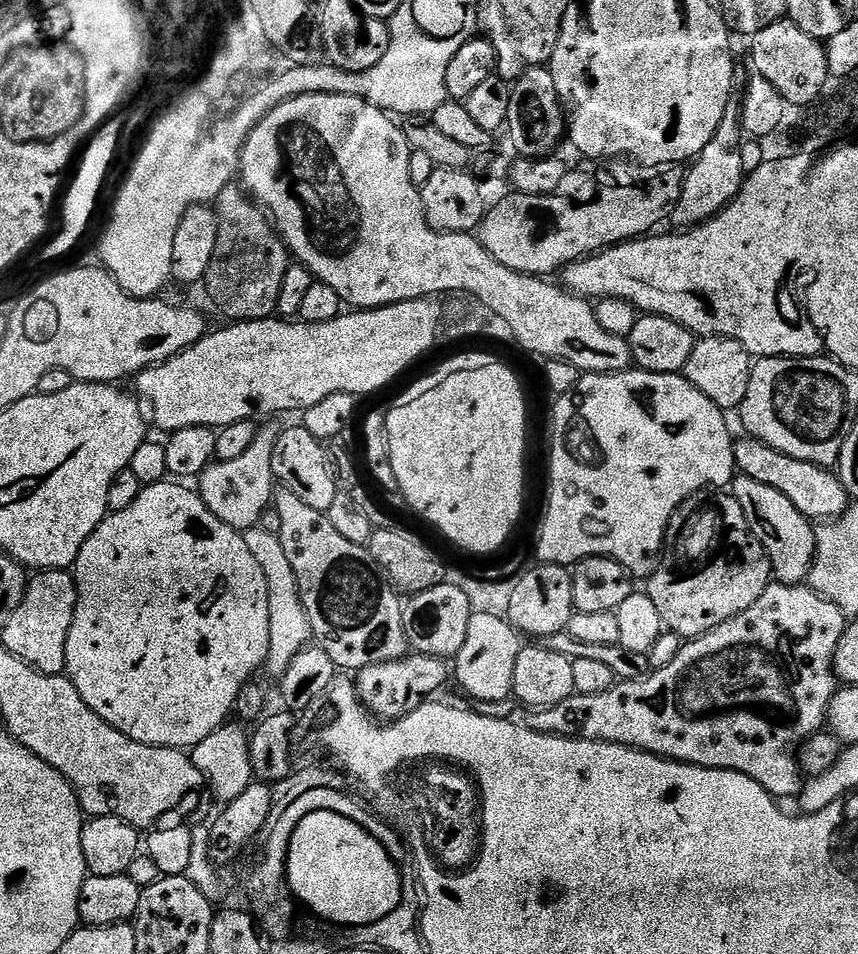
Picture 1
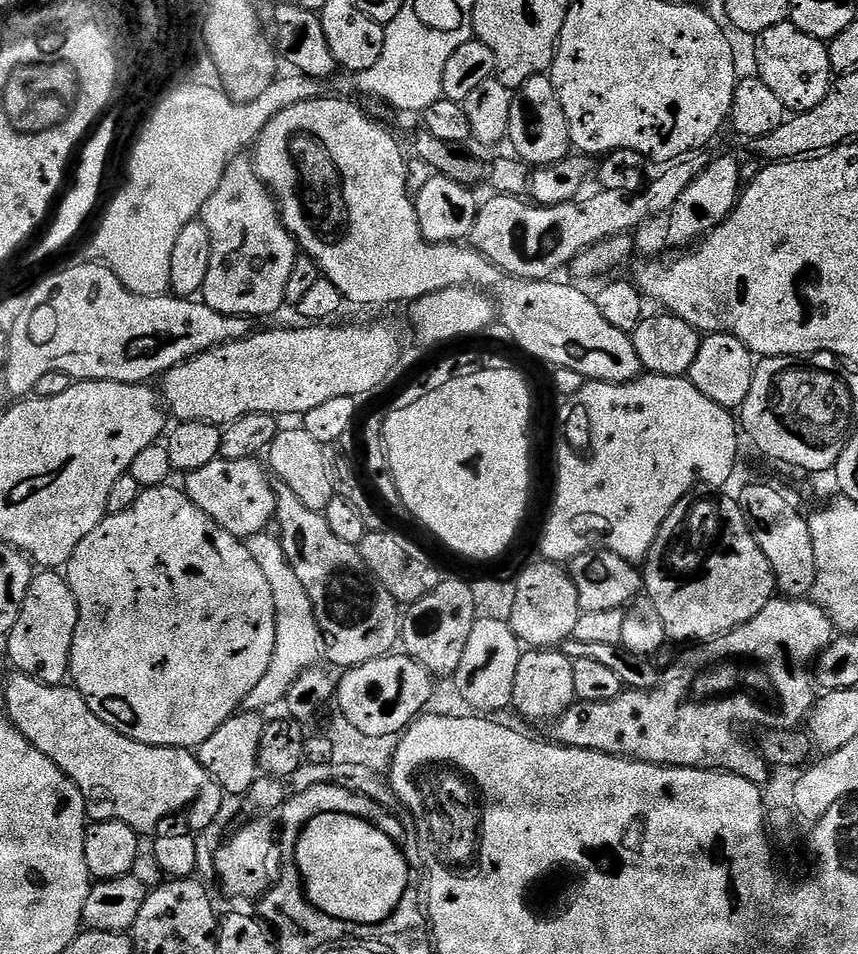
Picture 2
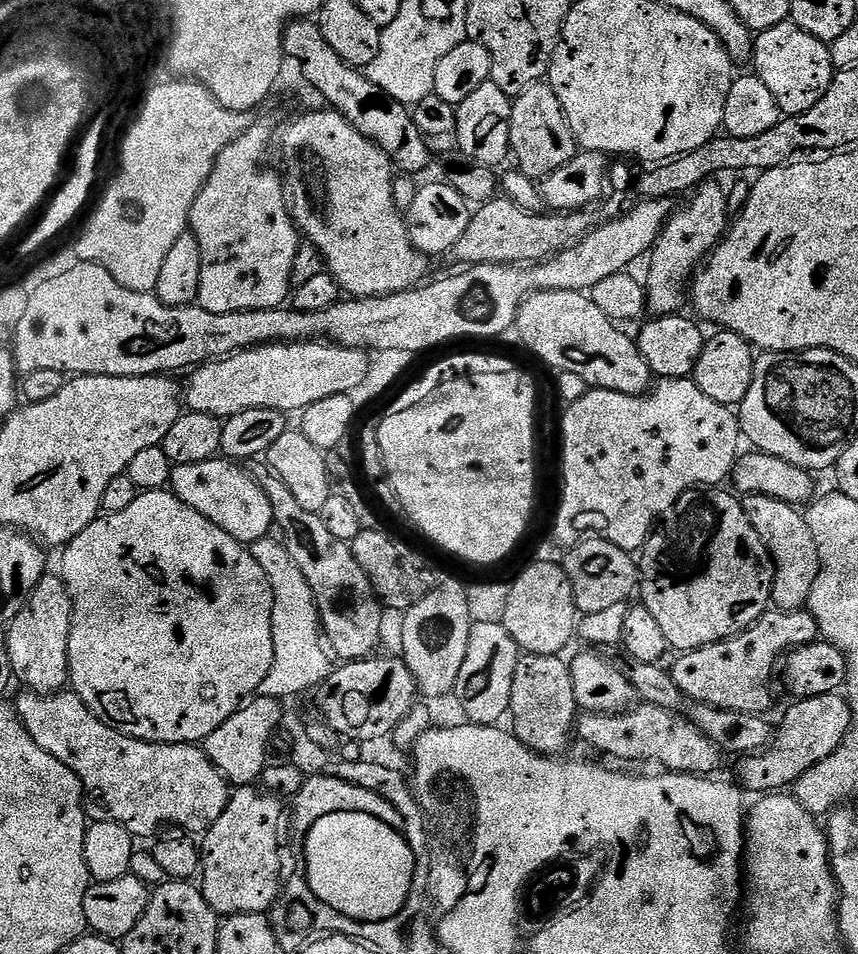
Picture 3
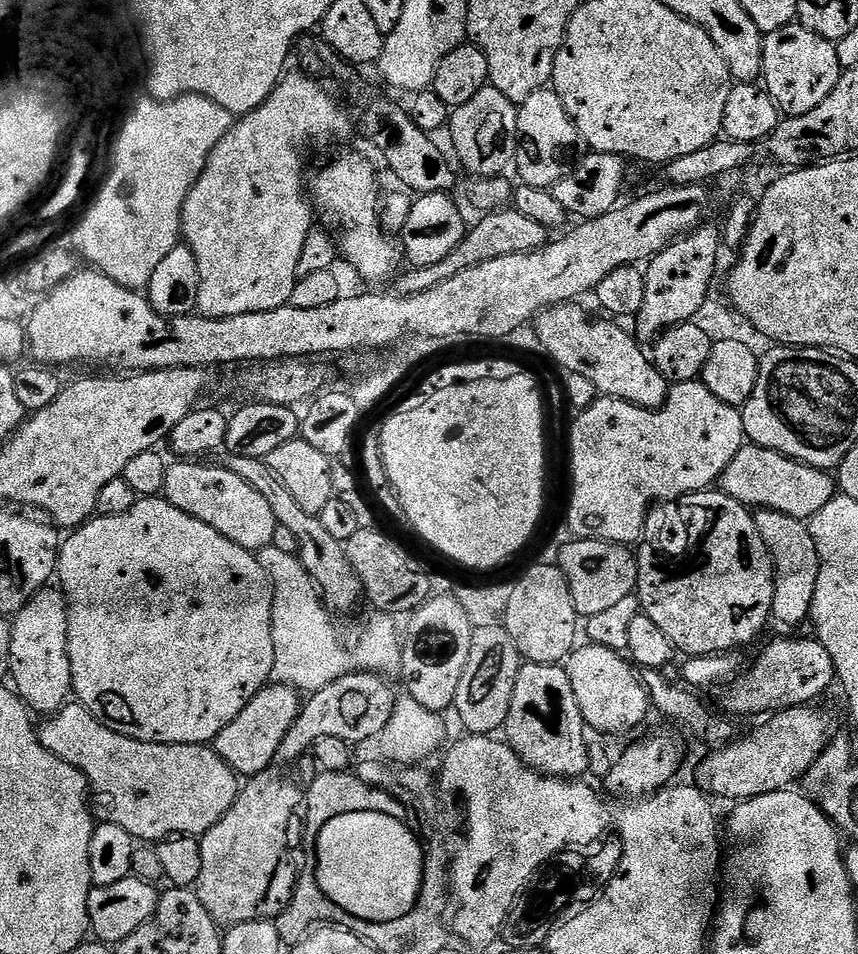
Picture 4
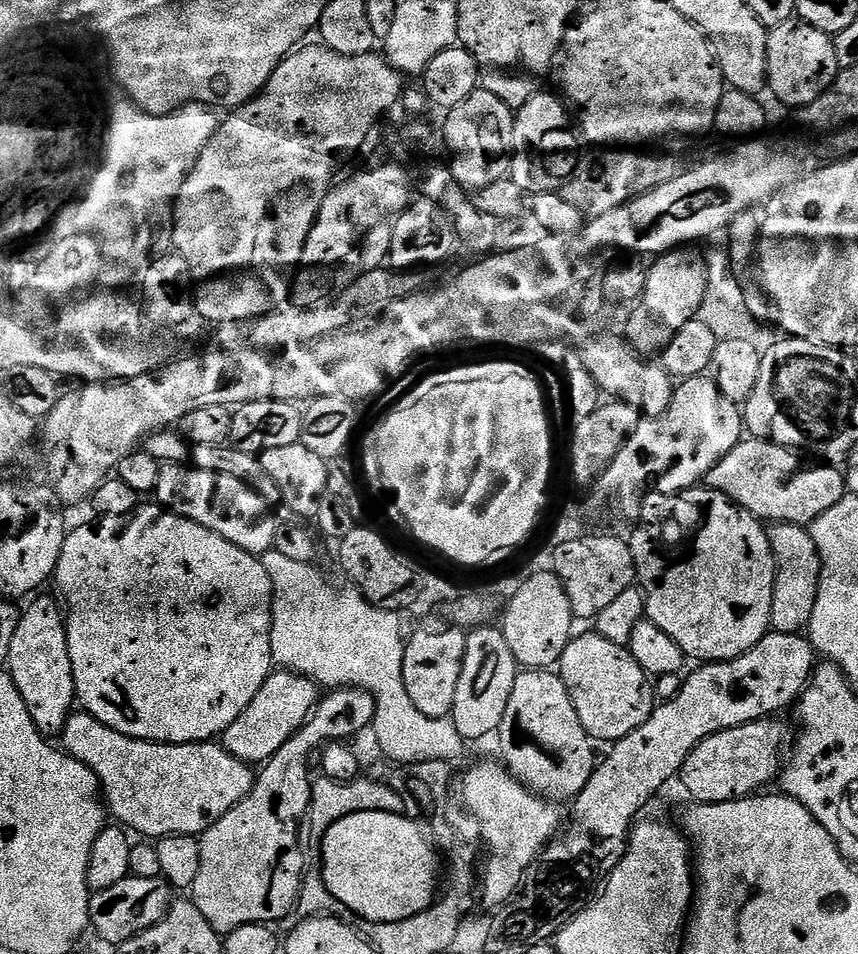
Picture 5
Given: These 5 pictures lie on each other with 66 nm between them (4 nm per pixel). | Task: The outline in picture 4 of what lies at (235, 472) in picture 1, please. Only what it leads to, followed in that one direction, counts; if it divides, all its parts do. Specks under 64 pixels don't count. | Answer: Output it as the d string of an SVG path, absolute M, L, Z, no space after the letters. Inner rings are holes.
M212 462L169 463L162 493L164 499L170 502L170 506L178 506L182 514L190 514L190 518L198 518L198 522L206 522L206 526L214 526L218 534L230 538L230 542L248 552L259 553L260 549L269 547L277 526L270 502L266 502L250 482L238 478L238 474L226 470L219 463L208 463Z

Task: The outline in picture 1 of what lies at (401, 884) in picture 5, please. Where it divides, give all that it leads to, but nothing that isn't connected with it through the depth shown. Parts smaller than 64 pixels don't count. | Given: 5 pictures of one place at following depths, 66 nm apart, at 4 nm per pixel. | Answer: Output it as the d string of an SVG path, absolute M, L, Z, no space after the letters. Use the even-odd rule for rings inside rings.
M321 810L319 814L309 814L307 818L302 818L302 822L294 830L288 867L293 897L301 905L308 904L314 915L321 916L332 924L345 924L345 929L351 930L389 916L395 908L401 907L401 873L387 850L367 830L356 825L350 818L342 818L342 814L330 814Z

